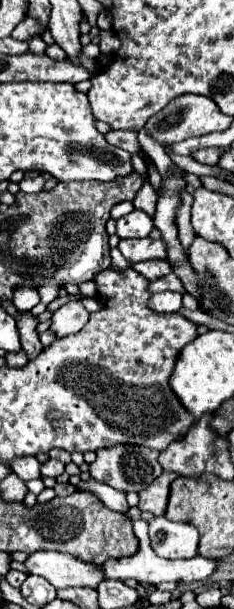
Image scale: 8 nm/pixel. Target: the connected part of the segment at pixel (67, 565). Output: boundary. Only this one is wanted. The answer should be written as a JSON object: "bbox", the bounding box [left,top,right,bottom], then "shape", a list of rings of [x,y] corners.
{"bbox":[25,551,103,587],"shape":[[[39,551],[31,553],[25,561],[25,567],[31,575],[41,575],[51,581],[53,587],[97,587],[103,581],[103,575],[83,563],[73,555],[63,555],[59,551]]]}

